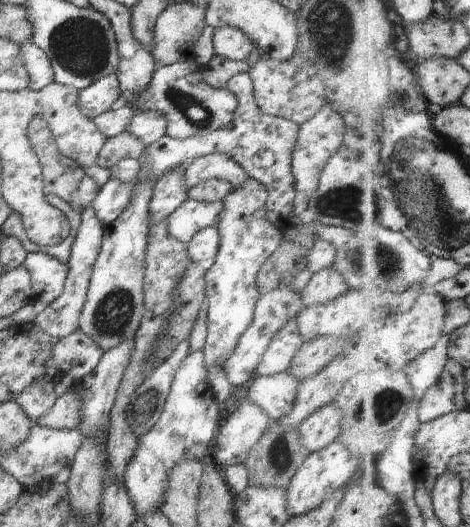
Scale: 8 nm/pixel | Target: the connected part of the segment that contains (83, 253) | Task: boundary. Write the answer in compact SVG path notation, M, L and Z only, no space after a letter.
M91 206L81 211L81 224L77 236L71 245L71 256L69 258L69 270L64 282L64 291L51 304L35 317L34 323L42 328L53 339L63 338L79 328L79 315L85 304L89 281L93 273L93 265L97 260L99 252L103 246L104 226L99 222L99 218Z

